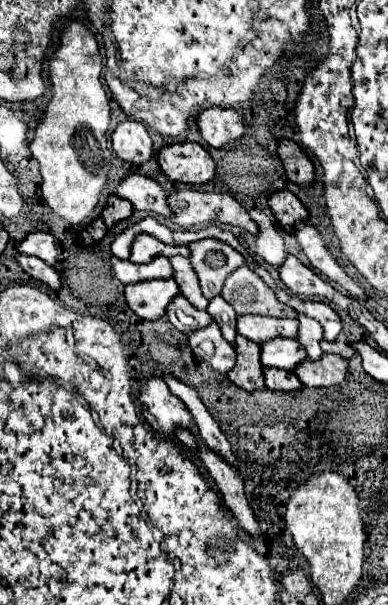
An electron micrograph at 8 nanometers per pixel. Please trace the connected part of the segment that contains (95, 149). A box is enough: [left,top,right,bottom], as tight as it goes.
[31,23,111,225]

